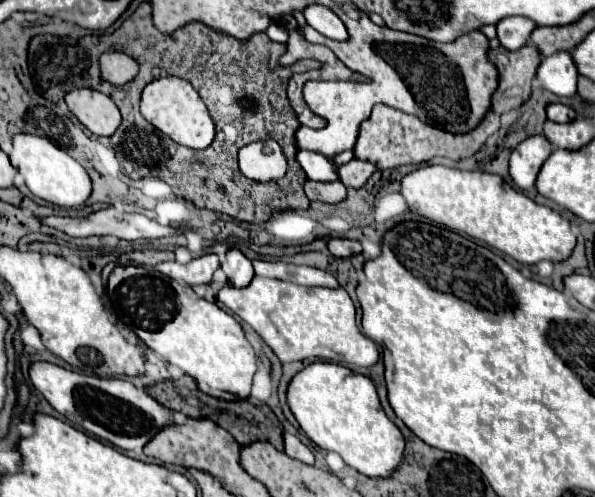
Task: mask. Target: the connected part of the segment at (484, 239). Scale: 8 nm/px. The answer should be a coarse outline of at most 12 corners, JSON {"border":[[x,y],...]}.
{"border":[[426,165],[412,213],[524,265],[566,261],[566,219],[492,173]]}

